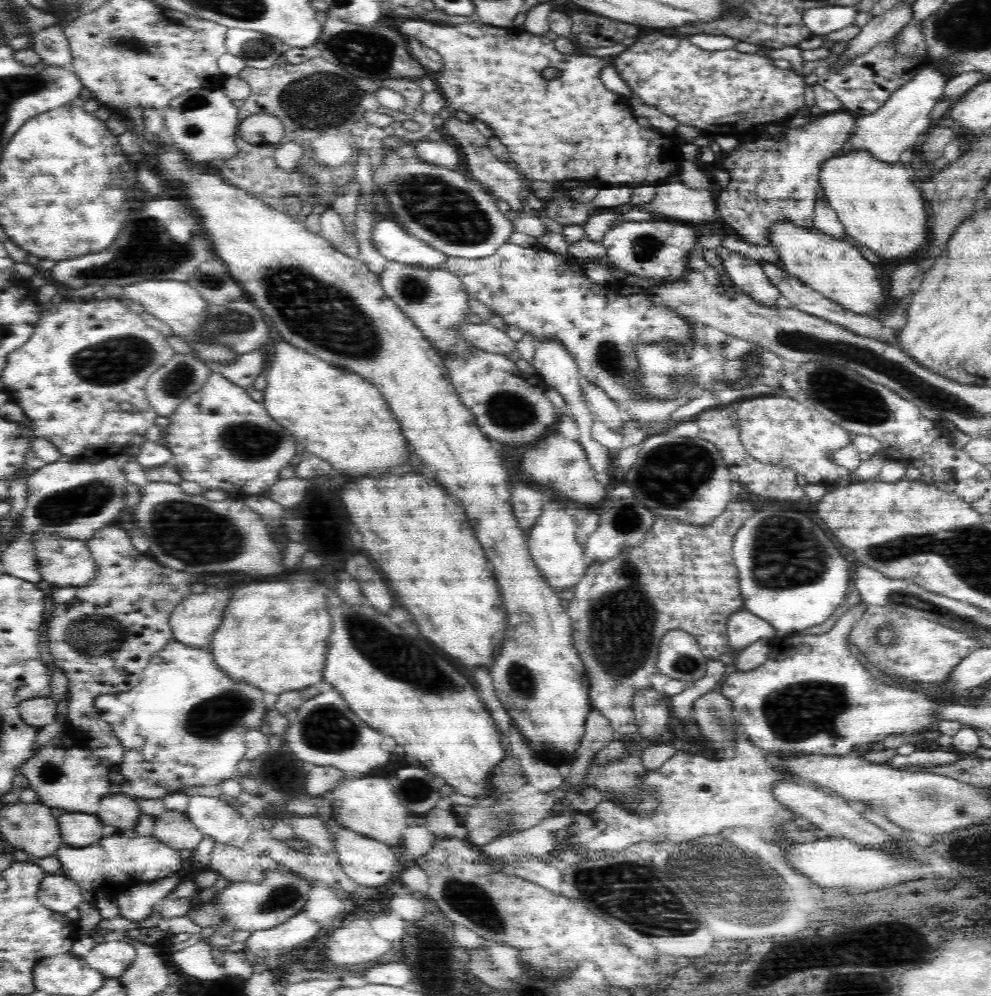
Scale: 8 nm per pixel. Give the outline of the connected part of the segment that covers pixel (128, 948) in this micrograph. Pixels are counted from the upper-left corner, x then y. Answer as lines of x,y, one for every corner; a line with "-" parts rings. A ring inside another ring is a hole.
114,938
98,943
84,956
86,962
106,977
118,978
136,958
136,949
125,939

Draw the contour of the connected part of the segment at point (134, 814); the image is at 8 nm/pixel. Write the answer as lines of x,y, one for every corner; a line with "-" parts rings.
114,793
100,801
100,808
96,813
103,825
118,826
118,828
134,828
139,822
142,810
136,800

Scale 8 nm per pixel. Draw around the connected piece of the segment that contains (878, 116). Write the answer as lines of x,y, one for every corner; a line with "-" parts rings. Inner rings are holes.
926,70
926,74
917,74
912,81
894,91
880,110
856,116
853,131
847,138
850,139
850,146
868,150
870,156
878,161
888,164
900,162
900,158
916,147
933,126
930,112
944,94
948,80
950,78
942,78
942,74
930,74
930,70

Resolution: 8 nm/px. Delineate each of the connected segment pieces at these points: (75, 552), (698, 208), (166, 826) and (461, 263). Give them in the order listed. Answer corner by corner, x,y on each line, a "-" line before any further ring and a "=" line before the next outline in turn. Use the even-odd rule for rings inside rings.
44,530
31,532
35,560
42,577
42,586
82,586
96,576
96,561
86,546
86,540
64,537
60,533
46,533
=
675,179
674,182
658,183
654,200
639,209
673,220
688,221
691,225
709,224
718,218
715,196
710,187
688,188
=
168,811
155,817
153,835
176,850
196,849
205,835
185,813
=
514,243
502,245
492,256
484,258
460,258
449,257
441,268
456,274
466,284
466,291
472,292
474,297
486,305
490,312
502,316
510,327
515,327
529,333
537,339
538,343
554,341
566,348
570,356
574,357
582,378
594,382
602,392
606,393
611,400
622,402
622,406
642,424
648,428
666,424
670,420
670,414
684,406
688,396
688,384
684,378
680,378
682,394
676,402
644,401
639,394
639,382
637,382
637,358
633,354
633,348
638,344
650,344
650,342
672,342
682,344
686,340
694,338
694,330
689,321
670,310
669,306
657,306
652,300
646,298
646,294
634,294
630,298
622,298
620,294
610,296
610,290
606,286
600,286
592,280
588,280
588,269
582,263
577,263
570,254
558,255
548,250
539,248
537,245
522,247

